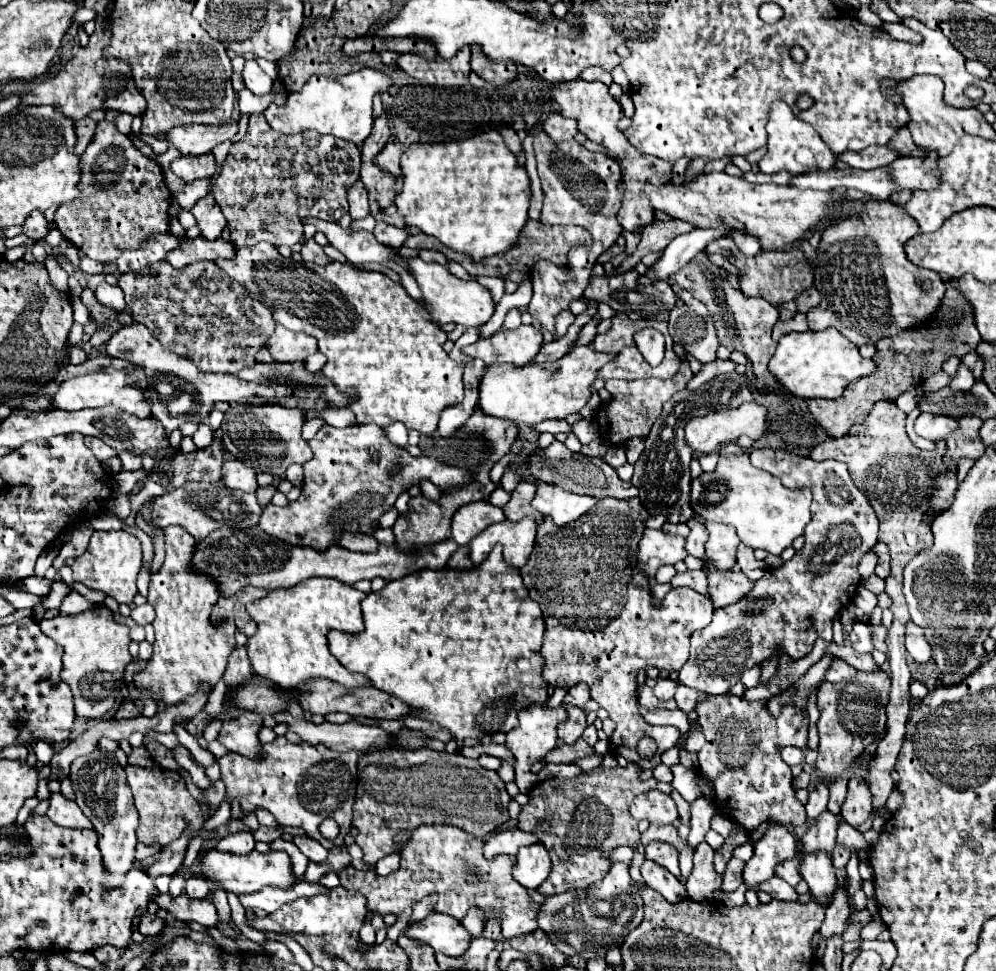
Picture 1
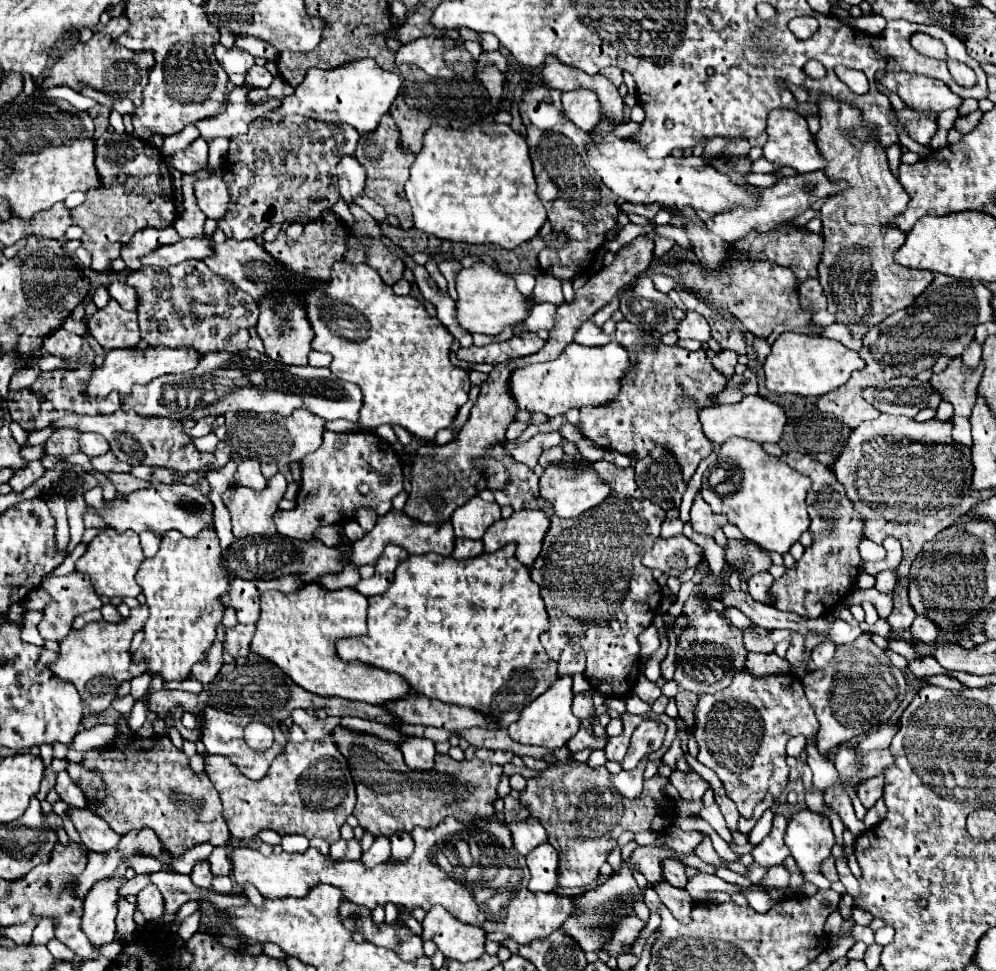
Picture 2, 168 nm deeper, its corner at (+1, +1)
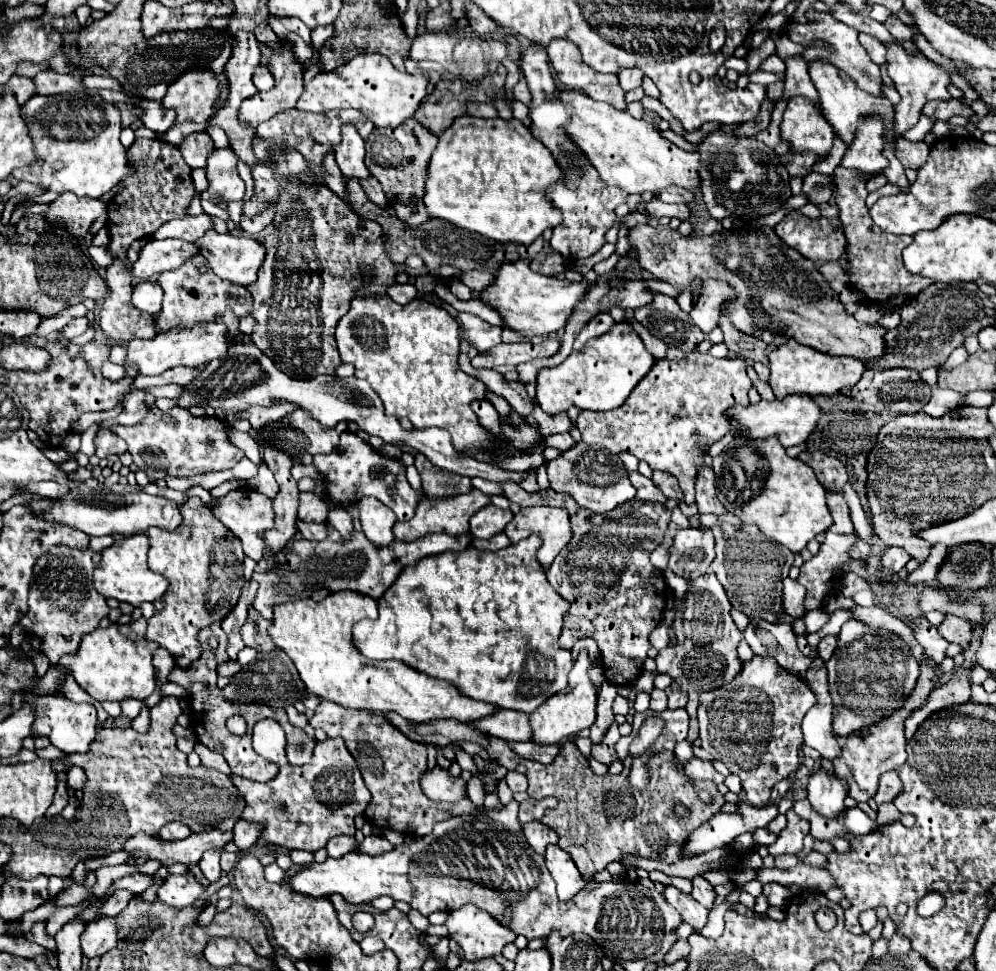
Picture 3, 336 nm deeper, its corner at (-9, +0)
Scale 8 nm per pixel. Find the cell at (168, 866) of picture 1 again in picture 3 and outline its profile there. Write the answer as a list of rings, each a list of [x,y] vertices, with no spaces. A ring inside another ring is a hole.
[[[116,890],[114,896],[110,896],[110,898],[106,900],[106,904],[102,906],[102,910],[100,910],[98,916],[102,916],[104,912],[106,912],[108,916],[116,916],[120,910],[124,910],[124,908],[128,906],[130,900],[132,900],[132,892],[130,892],[130,890]]]

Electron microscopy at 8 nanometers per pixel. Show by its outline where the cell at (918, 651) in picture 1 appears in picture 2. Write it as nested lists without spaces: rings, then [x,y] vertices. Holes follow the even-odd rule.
[[[918,615],[918,617],[914,619],[910,631],[912,631],[912,637],[914,637],[916,641],[922,641],[922,643],[928,643],[928,645],[932,645],[932,643],[936,641],[938,633],[940,633],[938,625],[936,625],[934,621],[930,621],[928,617],[924,617],[924,615]]]

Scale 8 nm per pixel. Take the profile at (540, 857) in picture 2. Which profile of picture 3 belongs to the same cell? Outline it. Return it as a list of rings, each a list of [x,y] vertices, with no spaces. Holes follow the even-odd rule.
[[[552,844],[550,848],[546,848],[544,858],[546,858],[546,868],[550,870],[558,886],[558,898],[562,902],[570,900],[576,892],[580,892],[586,886],[586,880],[582,880],[570,854],[564,852],[558,844]]]

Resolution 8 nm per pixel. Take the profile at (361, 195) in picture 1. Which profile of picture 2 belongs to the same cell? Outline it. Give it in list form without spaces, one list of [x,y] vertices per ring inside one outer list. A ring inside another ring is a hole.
[[[342,155],[340,163],[336,167],[336,177],[338,177],[338,187],[342,199],[350,203],[356,195],[364,193],[364,183],[366,183],[366,171],[360,167],[358,159],[354,155]]]

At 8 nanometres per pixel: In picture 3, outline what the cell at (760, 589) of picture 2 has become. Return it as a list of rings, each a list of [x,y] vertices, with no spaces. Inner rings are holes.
[[[786,578],[784,582],[784,590],[782,590],[782,610],[790,616],[804,616],[804,594],[806,588],[802,584],[798,584],[796,580]]]

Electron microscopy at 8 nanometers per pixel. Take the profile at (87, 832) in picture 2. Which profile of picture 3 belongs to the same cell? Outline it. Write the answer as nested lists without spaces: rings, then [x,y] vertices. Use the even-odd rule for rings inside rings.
[[[202,832],[202,834],[192,834],[184,840],[162,840],[150,834],[134,834],[130,836],[122,852],[134,856],[134,858],[148,858],[148,860],[158,860],[164,866],[172,864],[198,864],[200,856],[204,850],[214,850],[220,848],[222,844],[232,840],[232,832]]]

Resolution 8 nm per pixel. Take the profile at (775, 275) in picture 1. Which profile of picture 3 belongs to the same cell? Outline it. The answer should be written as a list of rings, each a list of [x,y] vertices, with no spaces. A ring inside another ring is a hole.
[[[796,210],[778,222],[774,232],[790,248],[812,260],[816,268],[826,262],[838,262],[846,248],[846,238],[838,218],[810,220]]]

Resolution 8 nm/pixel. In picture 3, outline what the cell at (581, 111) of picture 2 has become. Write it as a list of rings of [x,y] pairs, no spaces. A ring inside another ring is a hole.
[[[590,84],[586,90],[586,96],[594,100],[606,100],[606,104],[614,104],[614,108],[626,108],[624,102],[624,92],[620,86],[600,86],[600,84]]]

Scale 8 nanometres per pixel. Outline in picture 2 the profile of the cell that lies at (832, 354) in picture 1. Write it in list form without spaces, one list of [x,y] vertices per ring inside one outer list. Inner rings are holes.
[[[786,331],[778,335],[770,355],[766,357],[764,385],[772,393],[796,393],[802,397],[820,397],[844,385],[850,379],[850,373],[862,367],[864,361],[860,359],[860,355],[838,341]]]

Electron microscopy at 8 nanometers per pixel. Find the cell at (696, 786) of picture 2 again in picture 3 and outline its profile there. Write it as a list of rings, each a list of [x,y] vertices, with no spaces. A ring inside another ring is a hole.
[[[692,758],[686,768],[684,768],[686,776],[690,782],[698,782],[698,780],[712,780],[714,784],[722,784],[724,782],[724,776],[718,774],[714,770],[714,766],[706,760],[698,760],[698,758]]]

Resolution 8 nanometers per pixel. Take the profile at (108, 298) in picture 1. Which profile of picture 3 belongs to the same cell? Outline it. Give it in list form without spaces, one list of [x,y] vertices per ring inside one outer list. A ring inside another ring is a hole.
[[[150,280],[138,282],[132,290],[132,304],[146,314],[158,314],[162,308],[162,288]]]

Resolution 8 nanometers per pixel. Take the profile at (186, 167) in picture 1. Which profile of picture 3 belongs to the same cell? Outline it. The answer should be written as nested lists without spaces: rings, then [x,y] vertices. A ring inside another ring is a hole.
[[[198,132],[190,134],[178,148],[190,168],[204,168],[210,152],[214,150],[214,142],[206,132]]]

